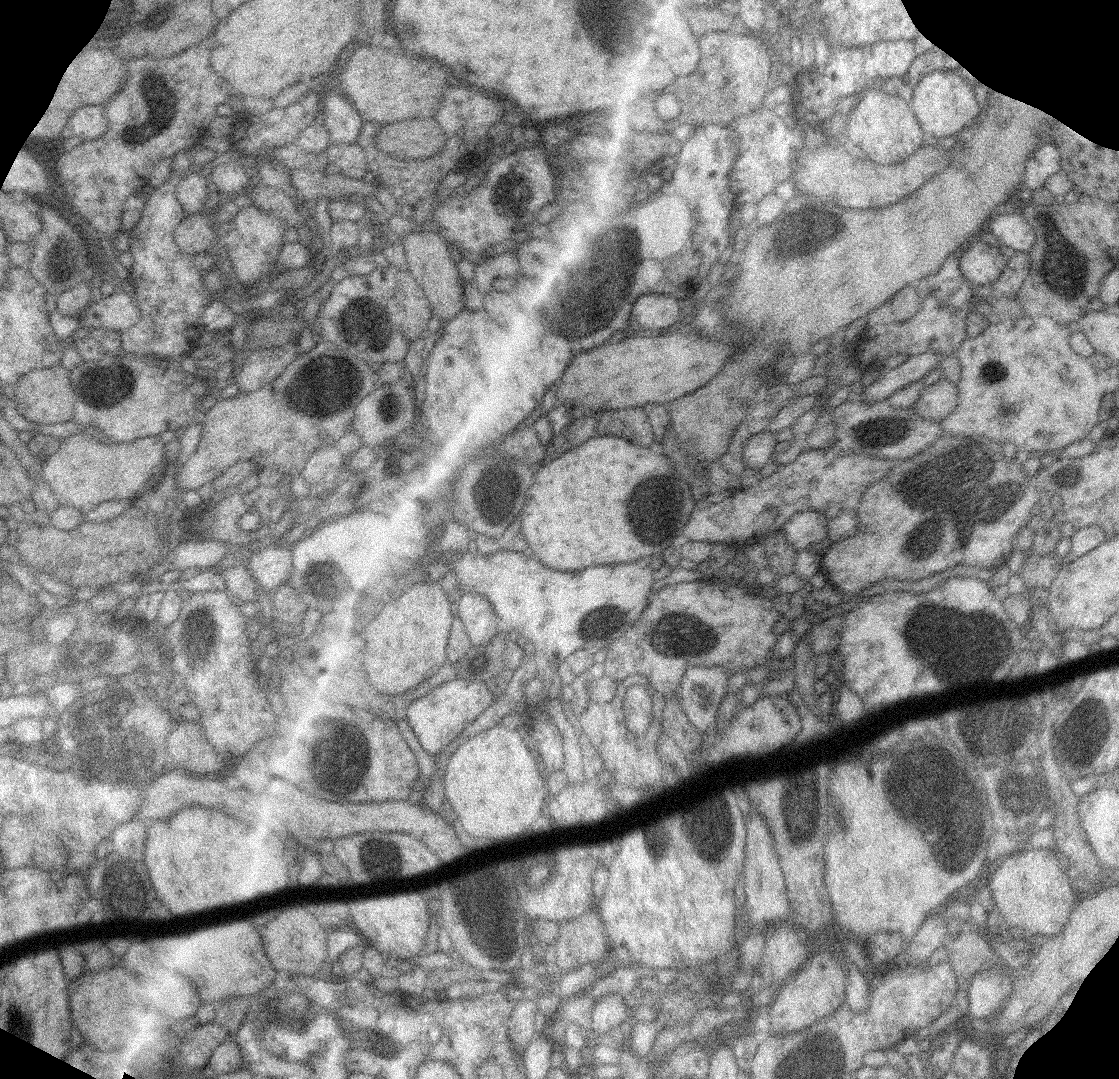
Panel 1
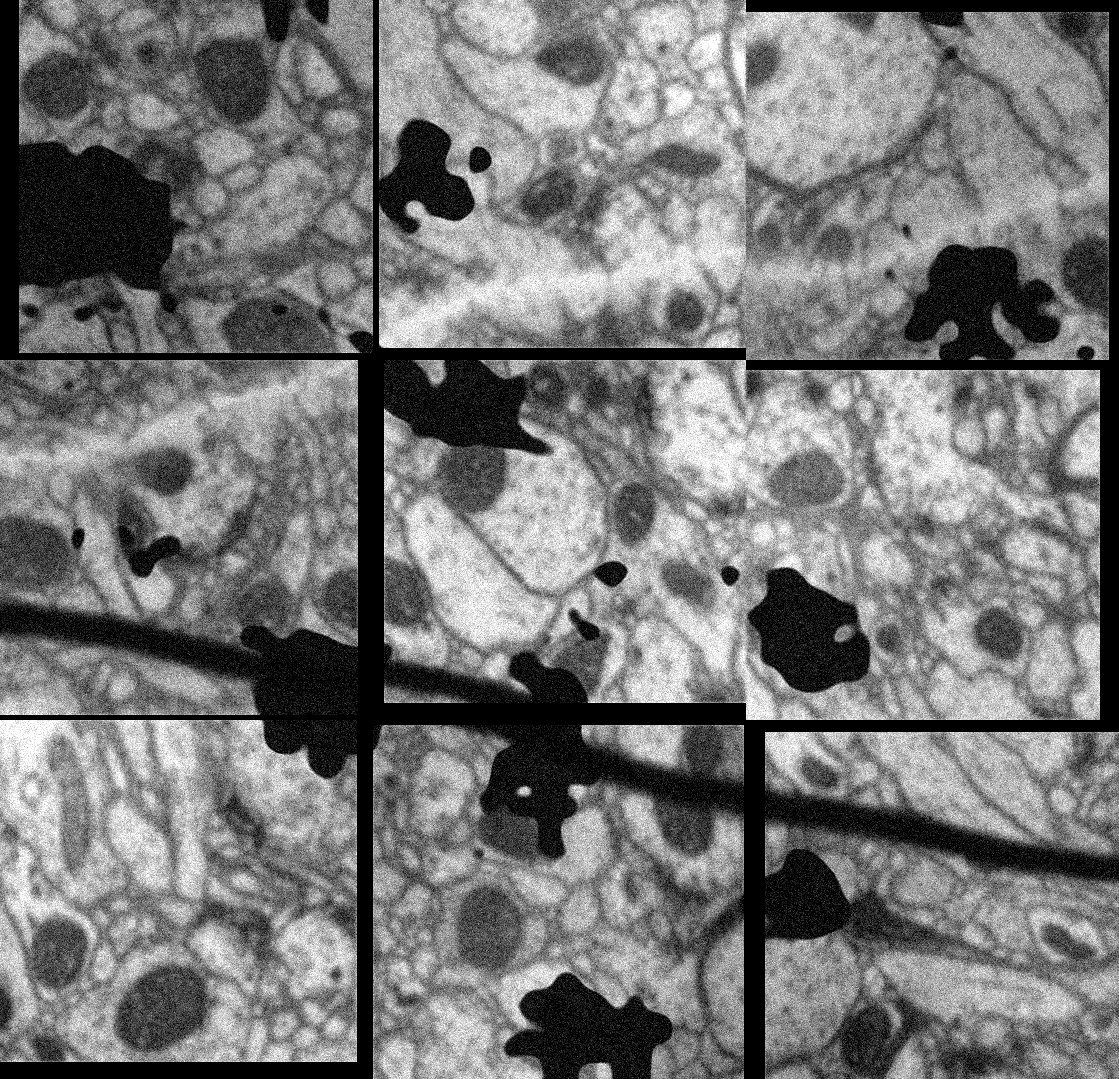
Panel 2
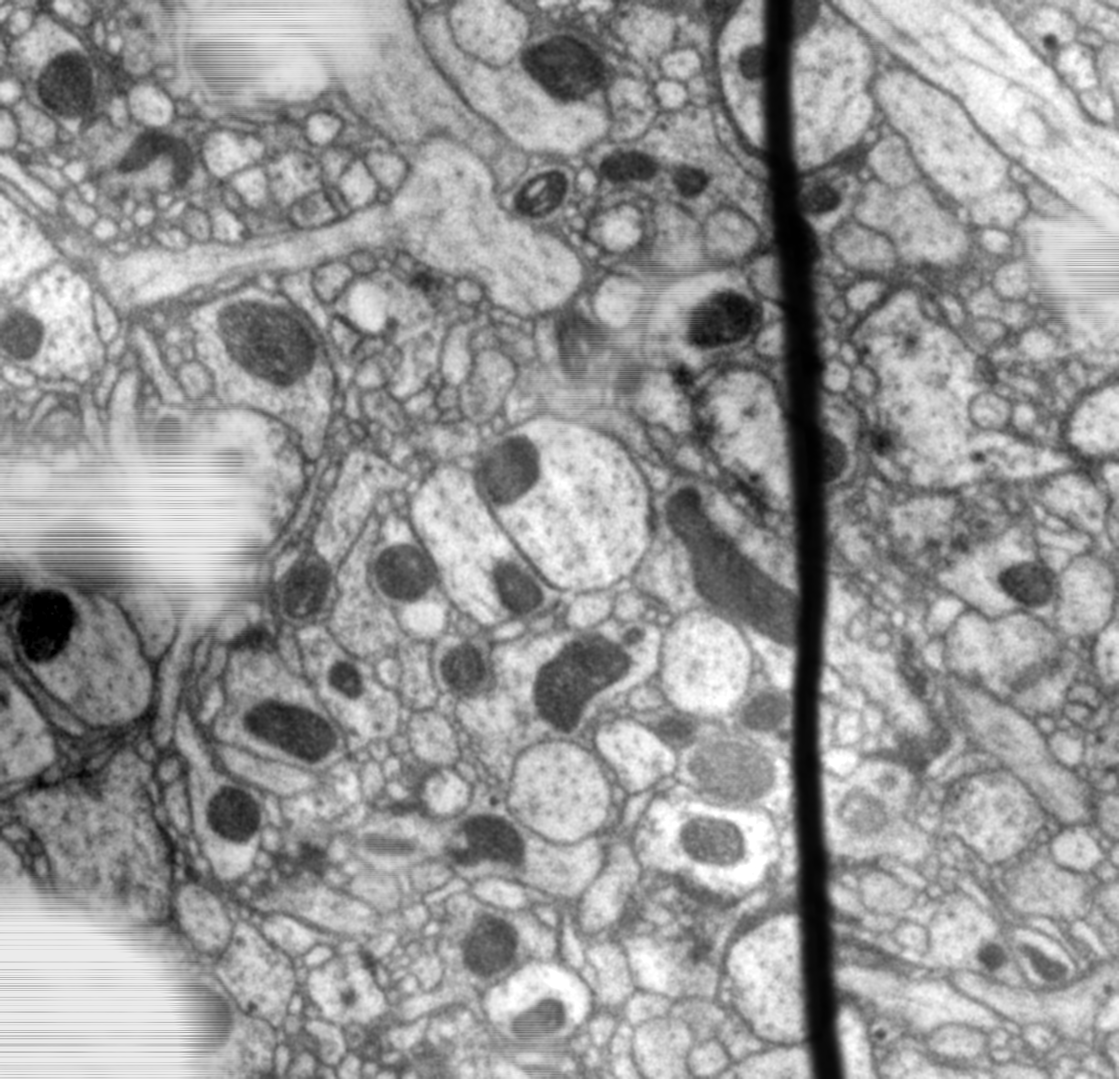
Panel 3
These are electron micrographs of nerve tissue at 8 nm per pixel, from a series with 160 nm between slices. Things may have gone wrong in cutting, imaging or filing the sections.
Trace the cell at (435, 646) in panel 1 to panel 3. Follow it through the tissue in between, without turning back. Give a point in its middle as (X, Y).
(704, 669)

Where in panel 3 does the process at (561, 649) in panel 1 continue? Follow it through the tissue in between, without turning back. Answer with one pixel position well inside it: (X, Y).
(478, 569)

